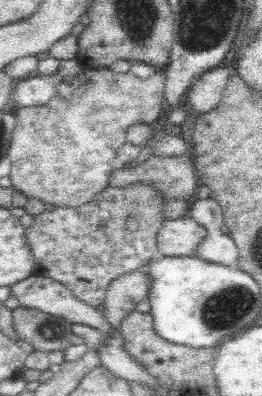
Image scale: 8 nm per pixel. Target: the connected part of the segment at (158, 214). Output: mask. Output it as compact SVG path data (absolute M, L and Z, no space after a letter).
M131 183L125 187L105 187L93 201L79 207L59 207L35 215L33 223L25 229L27 245L34 258L34 273L62 283L83 303L101 308L106 288L119 275L145 267L157 250L156 239L166 220L163 215L165 199L153 185Z

